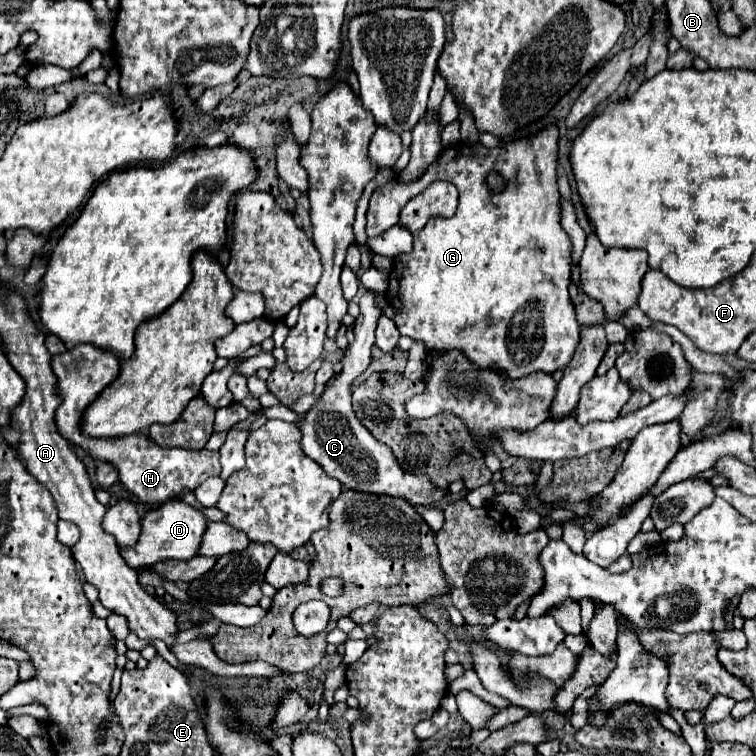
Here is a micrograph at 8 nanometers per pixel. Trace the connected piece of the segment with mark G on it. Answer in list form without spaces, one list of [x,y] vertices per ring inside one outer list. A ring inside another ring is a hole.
[[[547,126],[543,132],[535,134],[535,136],[529,136],[529,138],[519,138],[519,140],[511,140],[505,144],[505,148],[483,148],[481,144],[475,146],[477,152],[447,152],[443,150],[437,158],[435,164],[429,166],[429,170],[415,182],[411,184],[397,184],[397,180],[381,186],[375,190],[375,194],[371,196],[371,202],[369,202],[369,210],[367,210],[367,234],[369,236],[379,236],[383,234],[385,230],[389,230],[391,226],[397,224],[397,214],[401,212],[403,204],[411,198],[411,196],[417,196],[419,192],[423,192],[431,182],[437,182],[437,180],[445,180],[445,182],[451,182],[457,190],[459,190],[459,208],[457,208],[457,214],[453,218],[435,218],[435,220],[429,220],[427,226],[419,232],[415,232],[413,236],[413,250],[411,254],[397,254],[393,258],[393,270],[389,274],[391,282],[389,282],[389,288],[387,288],[387,302],[397,310],[395,312],[395,326],[397,330],[401,332],[401,336],[409,336],[413,340],[419,340],[425,344],[425,348],[433,354],[443,354],[443,352],[451,352],[451,350],[459,350],[463,352],[471,364],[475,368],[483,368],[483,370],[497,370],[503,378],[507,380],[517,380],[517,378],[523,378],[523,376],[529,376],[529,374],[535,374],[535,372],[545,372],[545,374],[553,374],[555,370],[559,368],[565,368],[569,362],[571,362],[571,354],[575,352],[577,344],[579,344],[579,324],[577,324],[577,318],[575,318],[575,308],[571,304],[571,298],[569,298],[569,282],[571,282],[571,240],[567,236],[567,232],[561,228],[561,220],[559,220],[559,188],[557,188],[557,128],[555,126]],[[491,170],[497,170],[505,180],[507,180],[507,188],[499,194],[487,190],[487,184],[485,184],[485,176],[491,172]]]

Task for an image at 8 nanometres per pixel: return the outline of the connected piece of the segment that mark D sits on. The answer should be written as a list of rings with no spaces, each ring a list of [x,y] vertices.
[[[173,498],[167,504],[161,504],[157,508],[151,508],[149,512],[145,512],[141,518],[141,534],[139,534],[137,544],[131,548],[119,548],[119,552],[121,552],[123,560],[127,560],[127,564],[135,570],[139,570],[143,566],[153,566],[157,562],[171,560],[171,558],[191,560],[199,552],[199,542],[203,538],[207,522],[209,520],[199,510]]]

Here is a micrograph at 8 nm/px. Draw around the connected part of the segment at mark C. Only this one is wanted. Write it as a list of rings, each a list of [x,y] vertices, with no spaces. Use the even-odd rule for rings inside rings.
[[[369,292],[359,300],[361,314],[355,320],[355,340],[347,346],[345,356],[341,360],[341,370],[333,376],[333,380],[325,386],[323,394],[315,400],[315,404],[305,412],[303,420],[297,424],[303,438],[301,438],[301,450],[313,458],[325,472],[339,480],[341,486],[357,490],[357,492],[371,492],[371,494],[387,494],[387,496],[399,496],[411,504],[427,506],[431,502],[437,502],[445,496],[443,490],[437,490],[427,476],[413,476],[399,468],[393,452],[377,442],[371,432],[357,420],[353,408],[351,408],[351,386],[357,380],[359,374],[363,374],[371,362],[371,348],[375,344],[375,328],[377,320],[381,316],[381,310],[377,306],[377,298],[383,298],[375,292]]]

